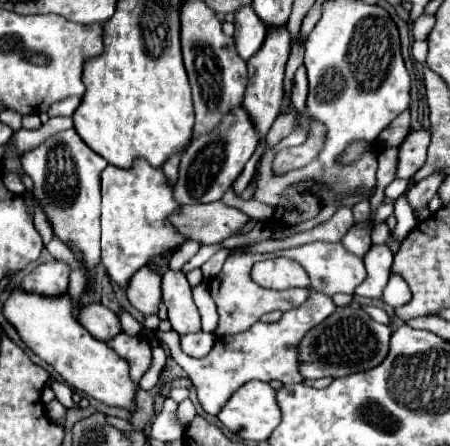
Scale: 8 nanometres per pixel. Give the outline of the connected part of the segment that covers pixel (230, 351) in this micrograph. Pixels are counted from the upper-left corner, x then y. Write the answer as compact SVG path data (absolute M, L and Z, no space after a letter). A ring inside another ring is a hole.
M313 290L307 302L303 302L303 306L287 310L279 322L273 324L257 322L247 332L217 338L213 350L205 358L191 358L183 354L179 346L181 336L175 334L175 330L163 332L157 328L155 334L161 342L169 346L173 360L187 372L191 384L197 388L197 396L203 410L207 414L219 414L221 408L227 404L227 400L233 396L233 392L249 380L263 380L263 382L281 380L283 384L303 382L303 376L299 374L299 342L303 340L303 334L307 334L307 330L323 322L331 312L335 312L333 300Z

